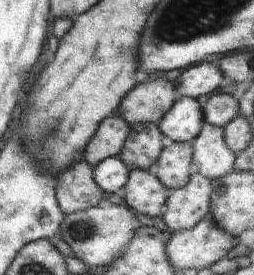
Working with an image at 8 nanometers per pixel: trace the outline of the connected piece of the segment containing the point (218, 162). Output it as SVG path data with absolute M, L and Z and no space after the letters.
M205 122L192 143L192 168L195 172L214 180L234 171L236 155L224 142L225 128Z

